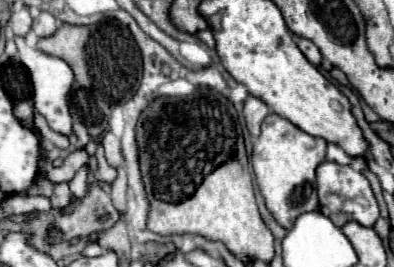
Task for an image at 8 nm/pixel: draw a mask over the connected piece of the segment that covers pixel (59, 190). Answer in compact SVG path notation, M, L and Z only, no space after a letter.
M68 183L56 184L50 197L51 207L54 210L62 210L62 208L66 208L70 204L71 198L72 195Z

